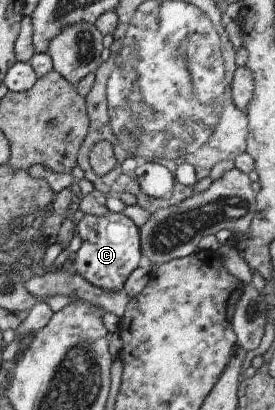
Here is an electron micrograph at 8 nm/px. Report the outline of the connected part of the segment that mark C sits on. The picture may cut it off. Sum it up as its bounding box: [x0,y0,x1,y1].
[69,211,143,292]

